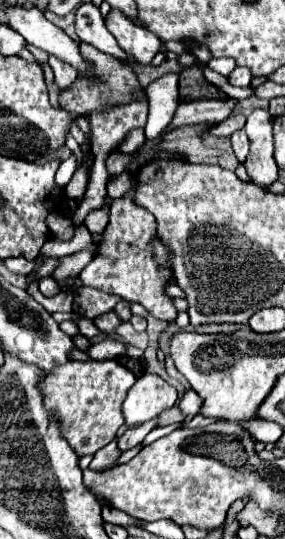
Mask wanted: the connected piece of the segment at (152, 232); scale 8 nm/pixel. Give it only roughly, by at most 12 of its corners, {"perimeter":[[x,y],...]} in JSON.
{"perimeter":[[113,200],[83,284],[175,322],[155,216]]}

